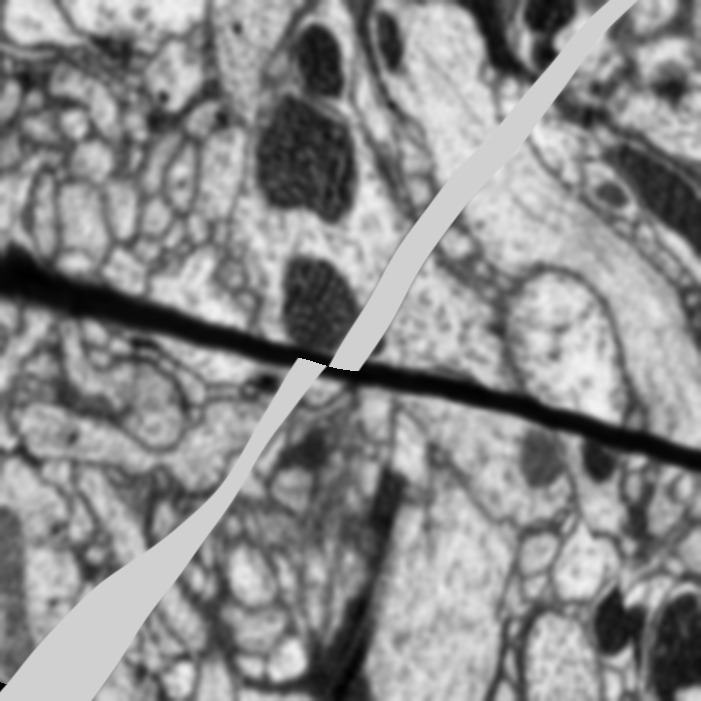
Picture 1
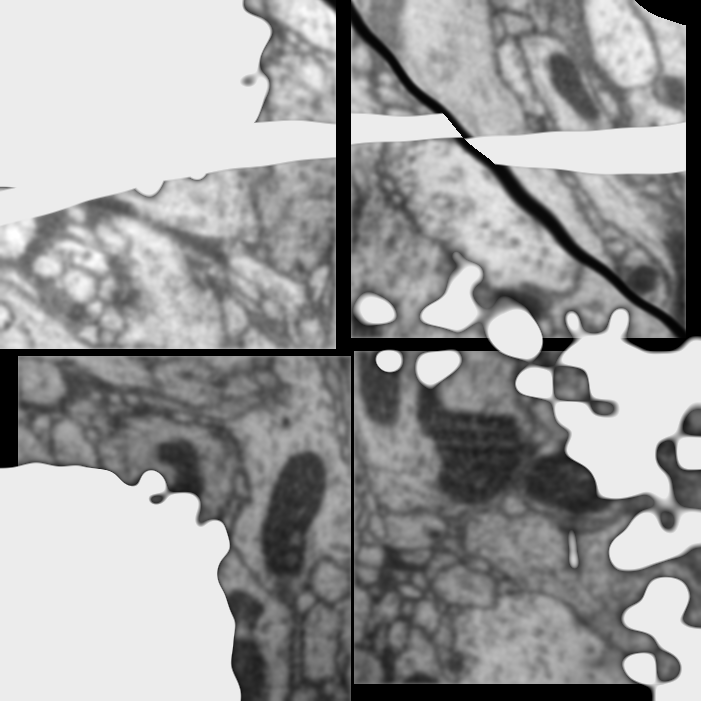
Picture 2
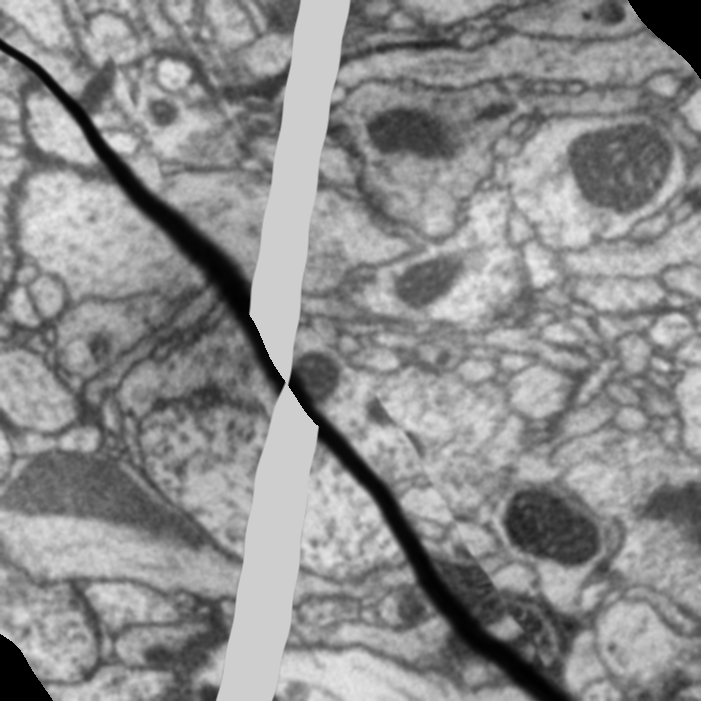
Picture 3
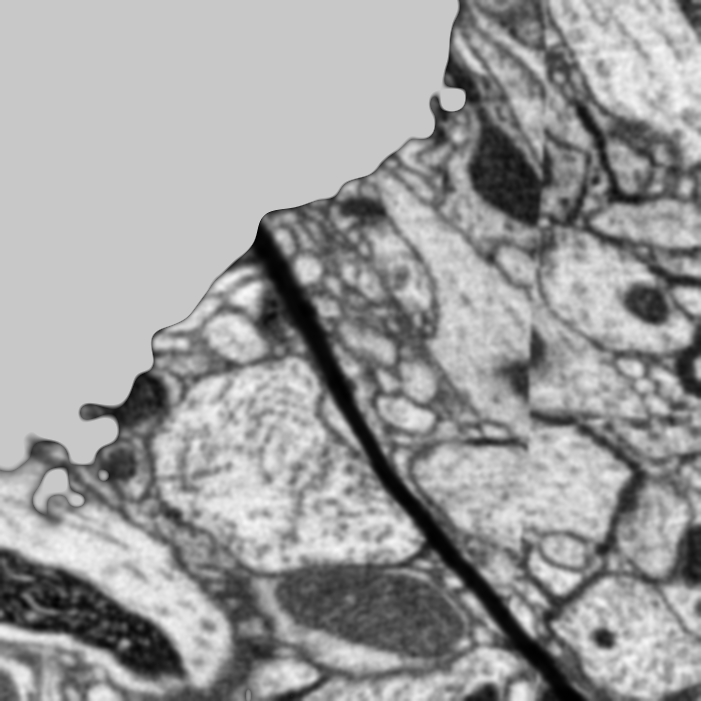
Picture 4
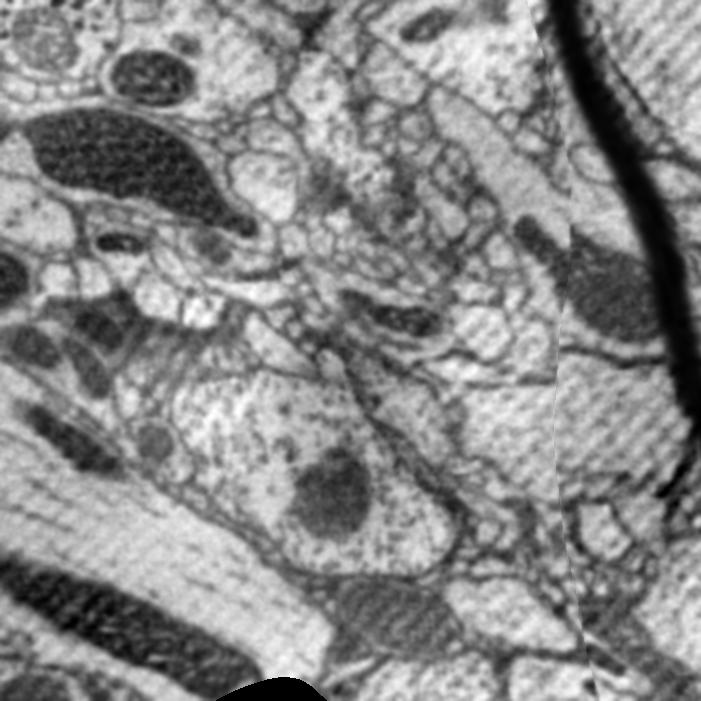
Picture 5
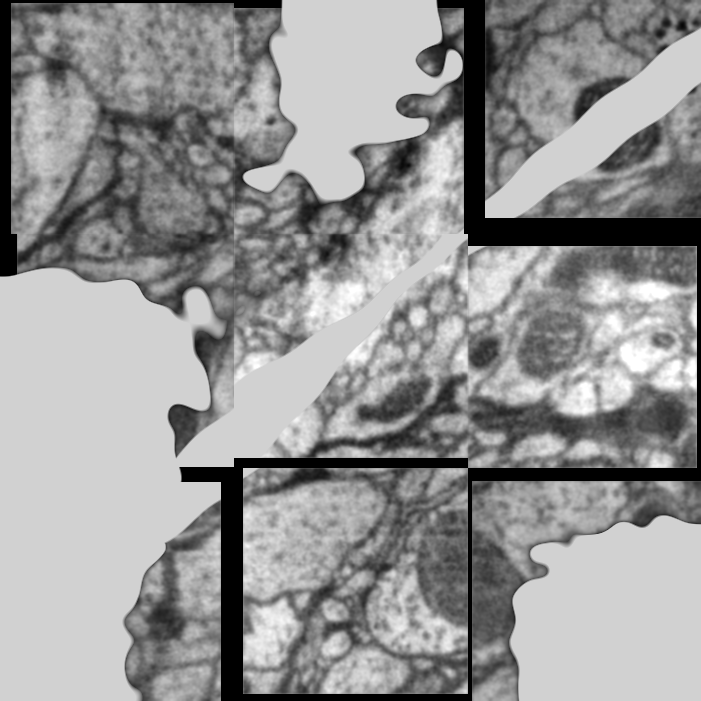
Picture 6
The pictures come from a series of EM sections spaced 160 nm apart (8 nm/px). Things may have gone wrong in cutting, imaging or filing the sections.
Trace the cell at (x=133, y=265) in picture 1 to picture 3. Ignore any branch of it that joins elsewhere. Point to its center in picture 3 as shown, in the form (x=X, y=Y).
(x=540, y=263)

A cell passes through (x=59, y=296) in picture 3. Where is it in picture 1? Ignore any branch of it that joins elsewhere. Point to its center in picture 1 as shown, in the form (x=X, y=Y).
(x=534, y=553)

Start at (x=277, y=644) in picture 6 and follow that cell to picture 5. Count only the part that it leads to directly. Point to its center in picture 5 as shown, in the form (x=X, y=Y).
(x=599, y=533)

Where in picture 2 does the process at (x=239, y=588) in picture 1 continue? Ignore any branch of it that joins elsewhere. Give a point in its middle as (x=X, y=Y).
(x=81, y=286)

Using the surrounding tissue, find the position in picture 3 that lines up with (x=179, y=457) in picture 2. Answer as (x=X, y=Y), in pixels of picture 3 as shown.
(x=397, y=153)

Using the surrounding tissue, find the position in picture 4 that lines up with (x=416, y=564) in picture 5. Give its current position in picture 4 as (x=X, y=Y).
(x=395, y=561)

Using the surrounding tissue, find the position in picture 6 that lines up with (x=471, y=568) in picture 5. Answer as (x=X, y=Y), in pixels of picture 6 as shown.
(x=363, y=647)

